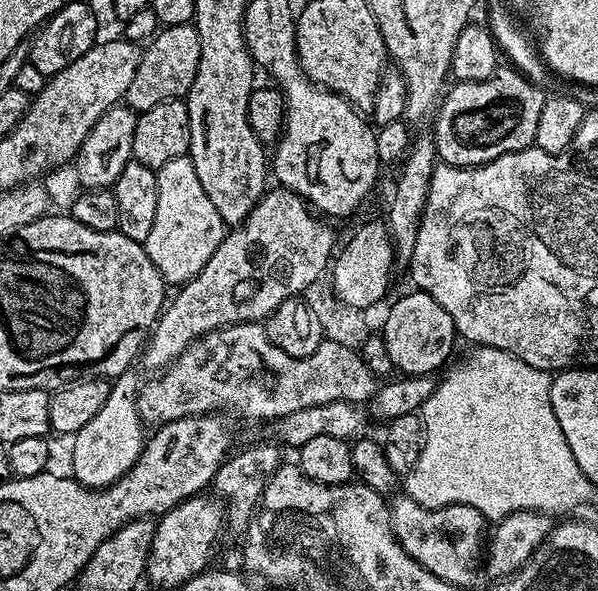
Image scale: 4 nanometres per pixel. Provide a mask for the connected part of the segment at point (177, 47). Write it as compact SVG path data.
M194 22L163 27L143 47L141 65L137 65L137 74L125 96L126 106L138 113L161 105L161 101L183 99L193 85L193 77L197 77L197 61L201 61L201 37L197 37Z

